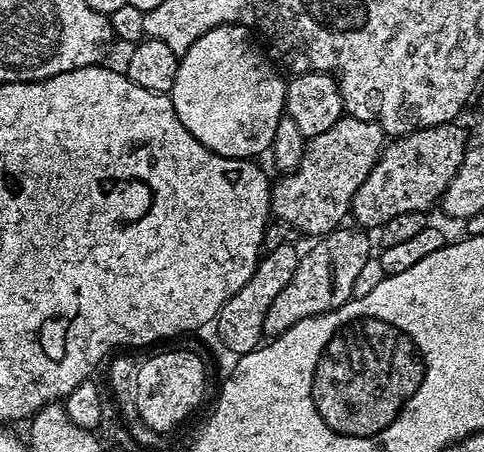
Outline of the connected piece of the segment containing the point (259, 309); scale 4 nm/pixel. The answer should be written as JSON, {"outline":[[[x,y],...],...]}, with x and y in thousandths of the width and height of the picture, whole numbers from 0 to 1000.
{"outline":[[[597,538],[545,562],[514,624],[506,626],[506,635],[490,644],[479,662],[469,664],[450,692],[444,708],[444,739],[475,774],[502,788],[541,761],[552,686],[585,635],[593,635],[593,626],[605,617],[605,606],[614,600],[614,582],[622,566],[614,549],[612,540]]]}

